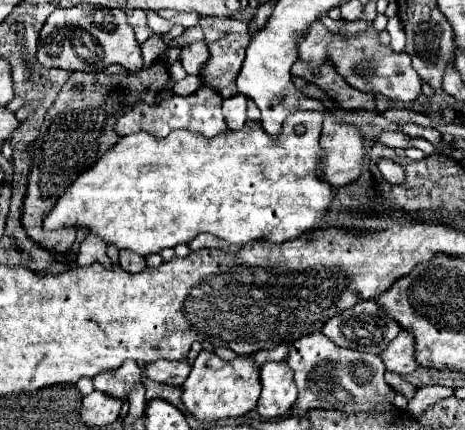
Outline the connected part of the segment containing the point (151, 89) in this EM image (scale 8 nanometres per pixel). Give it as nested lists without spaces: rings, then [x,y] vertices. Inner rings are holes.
[[[156,58],[150,68],[134,74],[126,72],[120,66],[114,68],[120,72],[108,72],[108,68],[96,74],[72,72],[68,82],[58,92],[54,104],[50,106],[40,134],[34,140],[34,160],[28,180],[28,194],[22,208],[22,224],[28,236],[50,252],[66,252],[76,240],[76,226],[44,232],[42,222],[46,214],[54,208],[54,202],[58,202],[58,198],[64,194],[70,182],[78,178],[78,174],[94,166],[94,162],[98,162],[98,158],[102,158],[102,154],[106,154],[106,150],[110,150],[110,146],[114,146],[122,138],[114,130],[116,118],[122,116],[126,110],[132,110],[132,106],[136,104],[154,104],[156,96],[170,80],[164,58]]]

